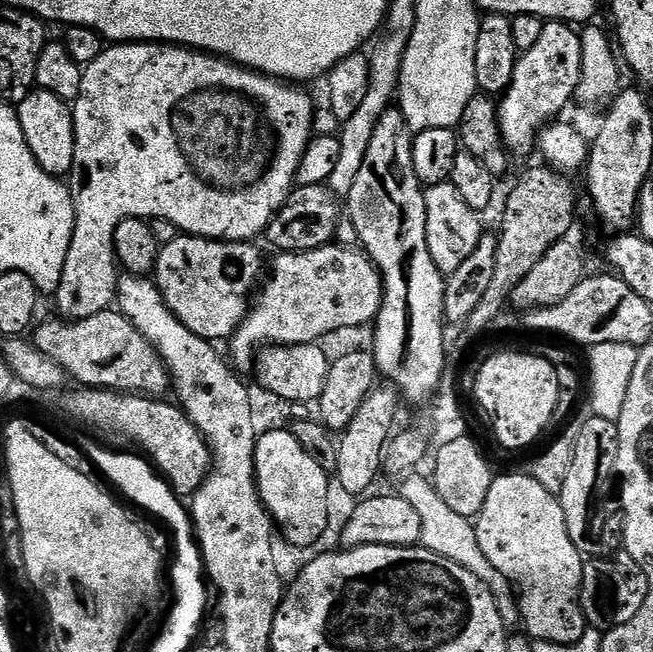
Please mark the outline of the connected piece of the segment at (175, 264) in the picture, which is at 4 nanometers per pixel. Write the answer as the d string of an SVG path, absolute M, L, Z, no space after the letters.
M181 234L161 247L154 279L166 306L186 330L213 342L227 341L235 334L248 314L250 297L261 279L260 252L256 246L252 242L207 240L205 236Z

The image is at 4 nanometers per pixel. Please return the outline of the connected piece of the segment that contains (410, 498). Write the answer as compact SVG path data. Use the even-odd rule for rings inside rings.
M408 474L403 477L404 485L398 488L398 494L406 502L410 502L410 506L414 506L418 519L422 522L420 544L425 548L429 548L434 554L438 554L442 558L470 570L470 574L477 576L492 591L505 625L519 625L521 618L517 593L512 585L508 583L508 580L502 578L502 574L498 574L498 570L494 570L494 566L490 566L490 562L486 562L486 558L478 546L473 521L462 514L454 514L454 510L450 510L450 506L446 506L446 502L442 502L442 494L438 494L436 485L432 483L427 475L416 475L420 474Z

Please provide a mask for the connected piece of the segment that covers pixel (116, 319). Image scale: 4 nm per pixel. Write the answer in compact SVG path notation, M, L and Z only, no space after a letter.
M120 311L99 312L94 314L94 318L71 322L63 318L55 319L35 325L35 346L71 379L73 376L80 386L88 390L107 390L151 398L169 395L170 381L162 358Z

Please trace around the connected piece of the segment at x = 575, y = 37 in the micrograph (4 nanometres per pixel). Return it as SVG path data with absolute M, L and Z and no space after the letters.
M547 21L538 43L516 61L514 78L499 101L500 133L513 153L528 152L537 147L540 133L557 119L568 103L572 104L582 74L581 33L571 23Z

